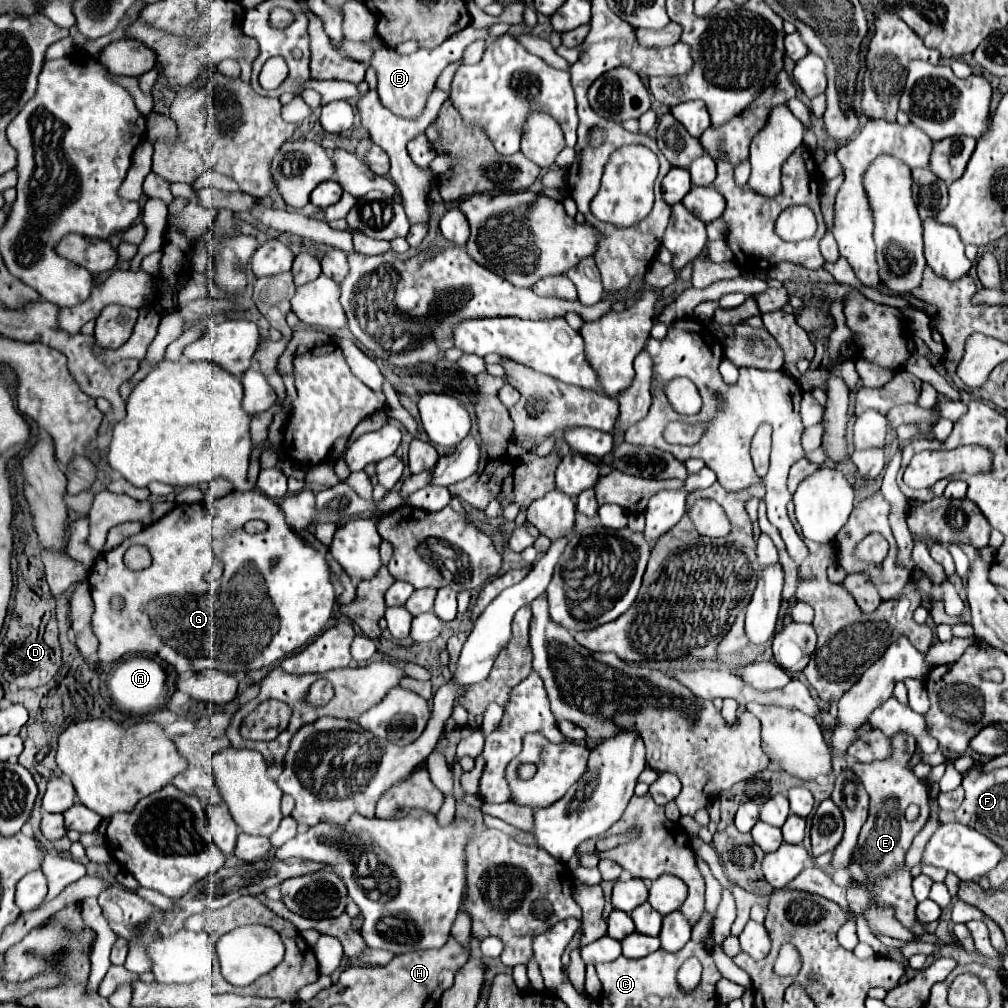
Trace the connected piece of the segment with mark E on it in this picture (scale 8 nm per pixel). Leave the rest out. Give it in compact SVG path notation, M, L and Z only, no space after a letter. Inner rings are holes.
M898 733L892 737L892 747L894 751L890 753L890 759L874 761L874 763L852 763L850 767L870 795L870 815L860 831L858 847L850 863L850 873L852 873L852 879L860 883L868 883L866 889L868 893L874 895L878 903L892 905L896 909L896 919L910 929L916 921L914 909L918 901L912 895L912 887L910 887L912 875L910 875L910 869L904 867L904 855L912 845L912 839L926 825L930 817L930 805L928 805L926 783L918 779L914 771L908 767L910 757L916 749L916 739L912 735ZM912 803L920 807L920 815L916 821L908 821L904 817L906 807Z

